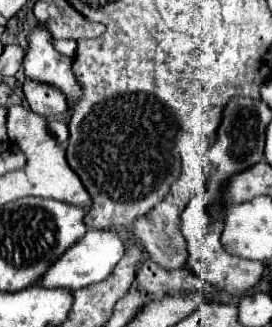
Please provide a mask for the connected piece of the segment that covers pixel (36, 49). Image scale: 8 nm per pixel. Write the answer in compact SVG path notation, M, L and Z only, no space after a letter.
M44 26L34 28L28 36L28 54L24 60L24 74L30 80L44 82L58 88L66 96L68 108L76 106L82 98L82 88L72 72L72 58L56 52Z

